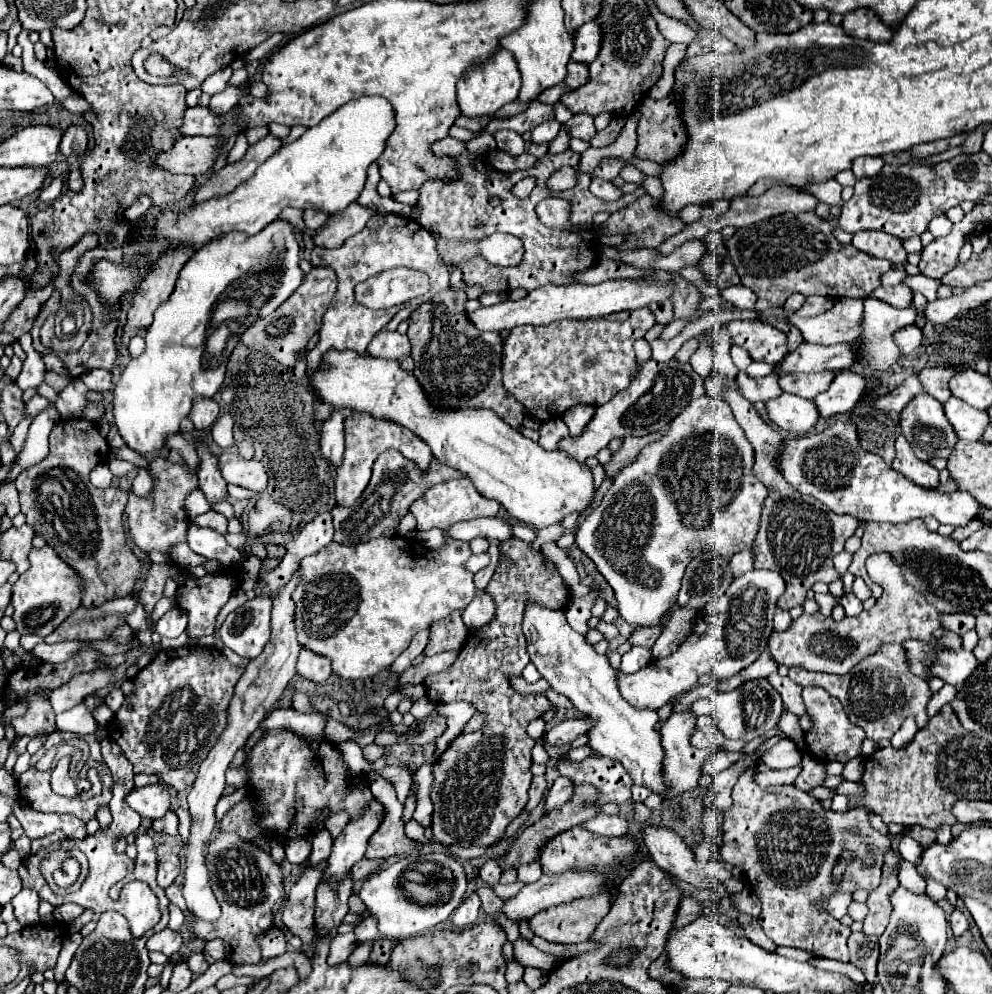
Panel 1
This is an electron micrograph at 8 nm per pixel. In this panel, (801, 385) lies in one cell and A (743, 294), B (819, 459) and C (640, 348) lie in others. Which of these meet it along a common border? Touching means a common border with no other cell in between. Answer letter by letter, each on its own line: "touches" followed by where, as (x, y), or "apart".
A: apart
B: apart
C: apart

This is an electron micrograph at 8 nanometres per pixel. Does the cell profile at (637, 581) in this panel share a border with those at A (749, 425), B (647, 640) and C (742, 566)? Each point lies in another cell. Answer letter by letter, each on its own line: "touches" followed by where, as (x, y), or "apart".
A: touches (752, 467)
B: touches (648, 627)
C: touches (740, 551)

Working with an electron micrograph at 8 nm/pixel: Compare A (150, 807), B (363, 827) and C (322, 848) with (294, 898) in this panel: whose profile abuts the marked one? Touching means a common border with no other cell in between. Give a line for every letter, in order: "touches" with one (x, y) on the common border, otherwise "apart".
A: apart
B: touches (324, 870)
C: touches (318, 862)

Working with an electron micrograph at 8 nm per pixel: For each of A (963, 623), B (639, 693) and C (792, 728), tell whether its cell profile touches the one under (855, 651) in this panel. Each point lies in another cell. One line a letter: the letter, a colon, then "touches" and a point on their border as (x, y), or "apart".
A: touches (948, 628)
B: touches (768, 639)
C: apart

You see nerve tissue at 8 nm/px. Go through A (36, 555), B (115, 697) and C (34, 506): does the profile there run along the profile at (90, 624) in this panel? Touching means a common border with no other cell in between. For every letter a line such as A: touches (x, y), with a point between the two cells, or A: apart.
A: touches (63, 621)
B: apart
C: touches (105, 601)

